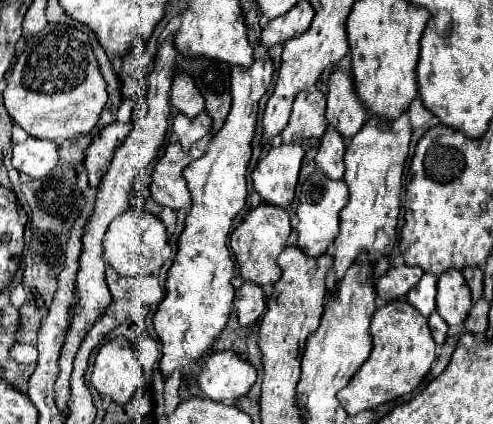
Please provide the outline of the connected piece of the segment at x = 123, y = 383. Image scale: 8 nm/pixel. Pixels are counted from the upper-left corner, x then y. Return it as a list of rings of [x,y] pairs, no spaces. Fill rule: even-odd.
[[[113,338],[103,344],[93,364],[91,384],[99,394],[111,396],[121,406],[129,404],[143,388],[143,368],[125,338]]]

